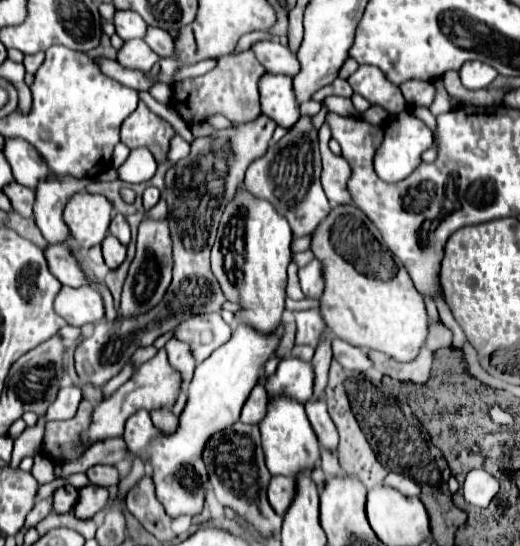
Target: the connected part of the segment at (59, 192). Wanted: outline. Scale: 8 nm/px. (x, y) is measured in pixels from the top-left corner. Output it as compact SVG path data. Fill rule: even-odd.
M54 175L40 179L34 193L34 221L48 243L62 243L68 237L68 227L62 219L64 205L70 195L84 191L90 179L74 179L72 175Z

